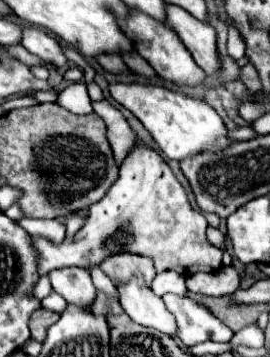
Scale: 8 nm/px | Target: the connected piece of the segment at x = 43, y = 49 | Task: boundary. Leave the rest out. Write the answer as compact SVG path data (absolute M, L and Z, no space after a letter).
M23 27L21 45L23 45L29 53L33 53L33 55L49 61L49 63L53 63L55 67L63 67L63 65L67 63L63 51L61 51L61 45L57 43L57 39L49 37L49 33L45 33L45 31L41 31L41 29Z

